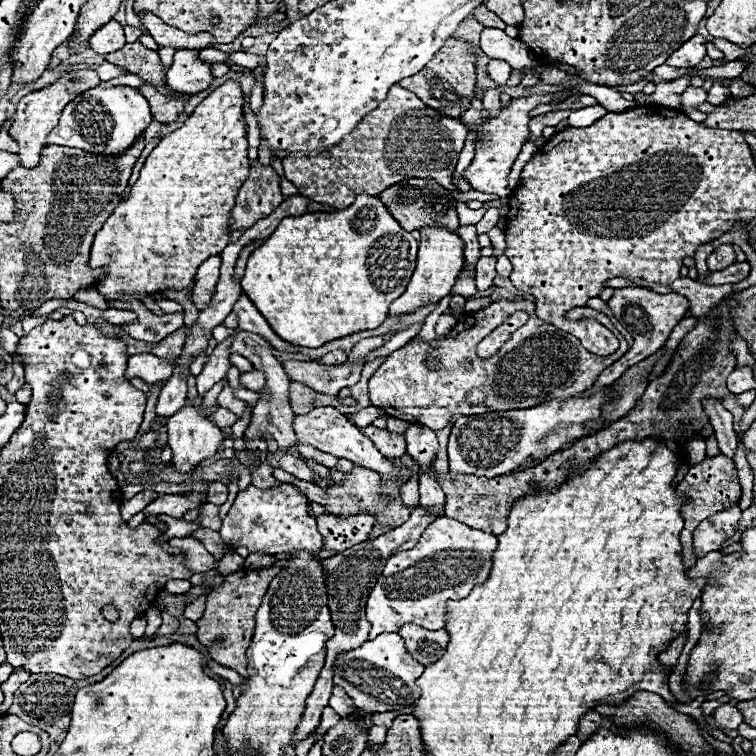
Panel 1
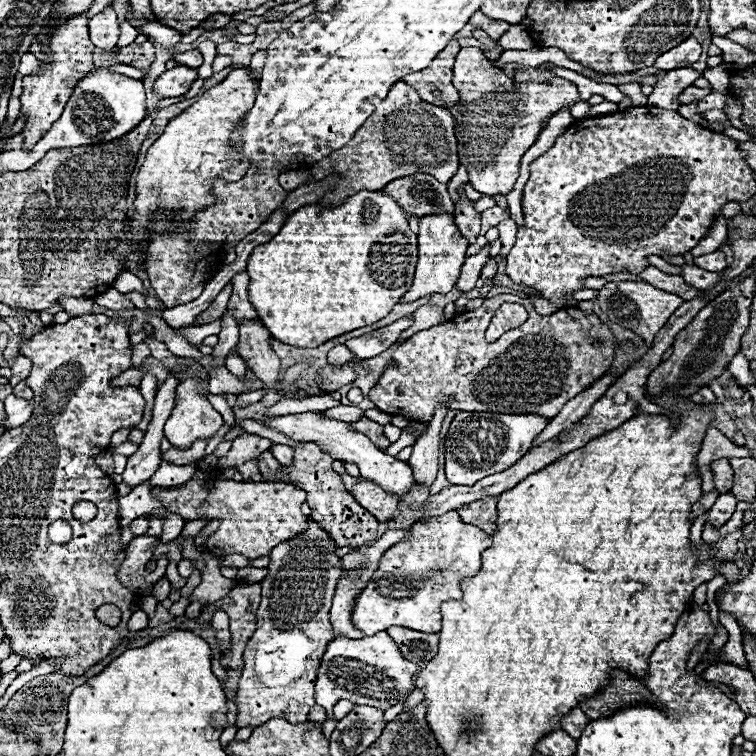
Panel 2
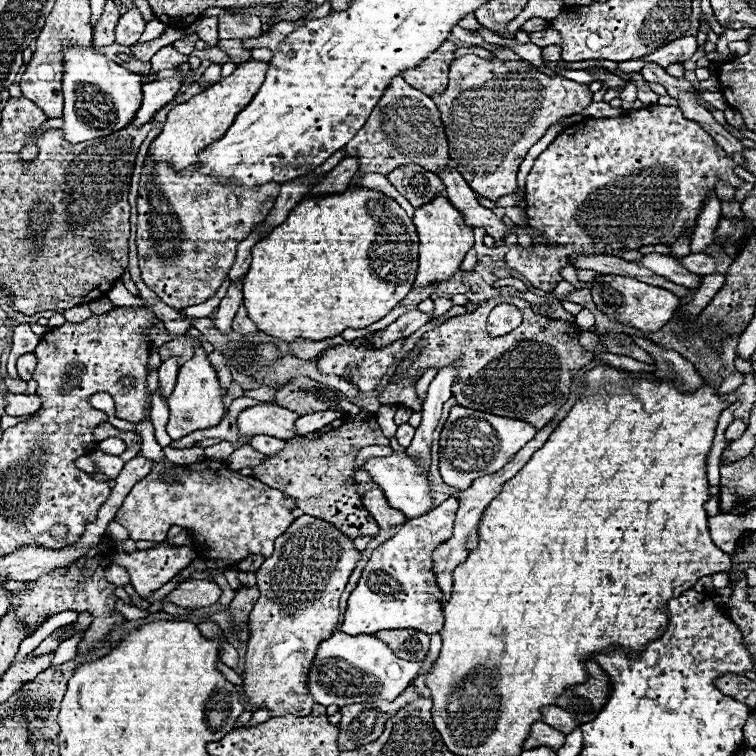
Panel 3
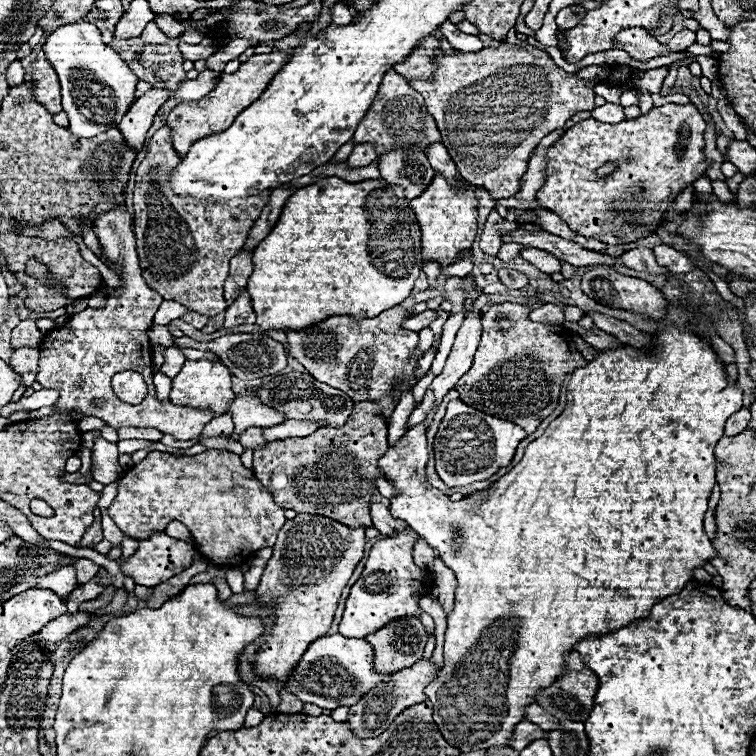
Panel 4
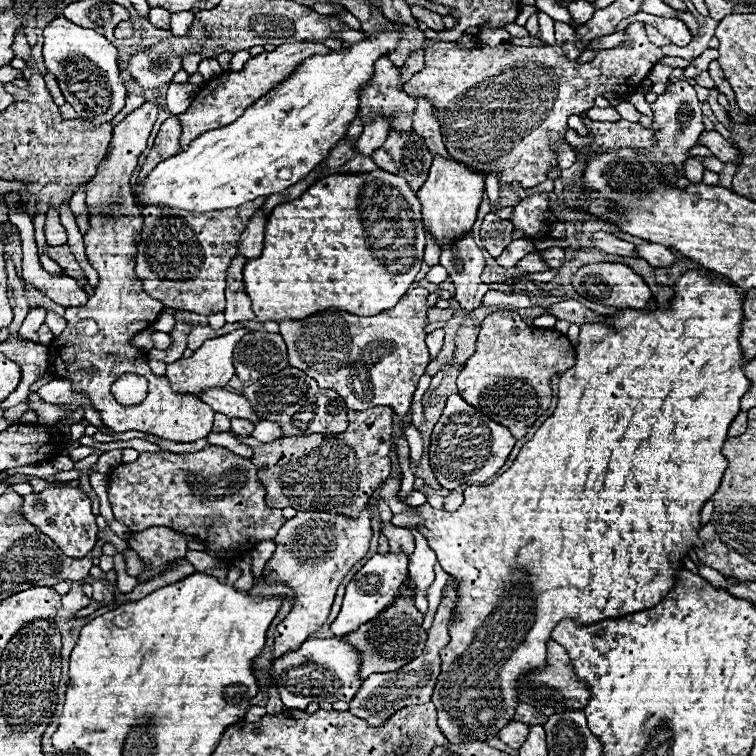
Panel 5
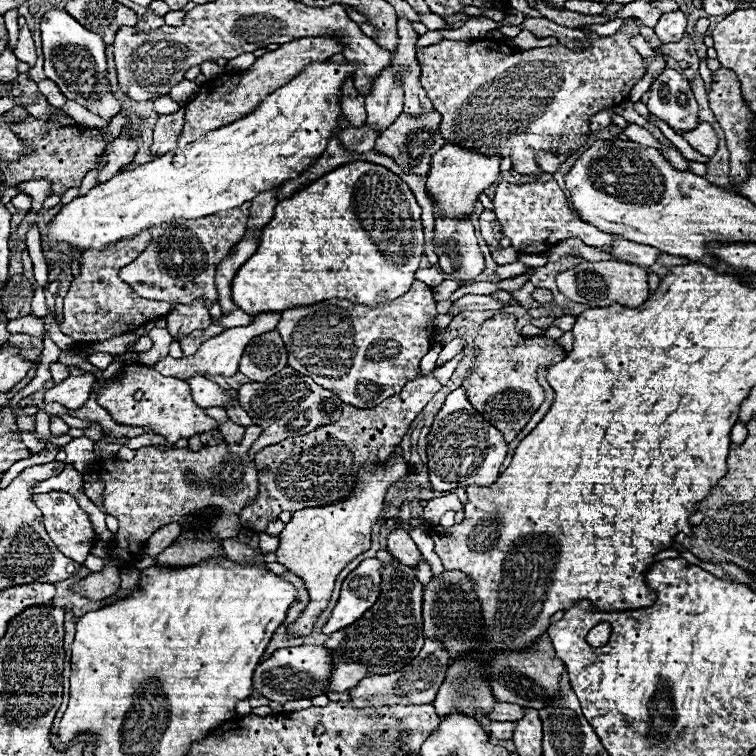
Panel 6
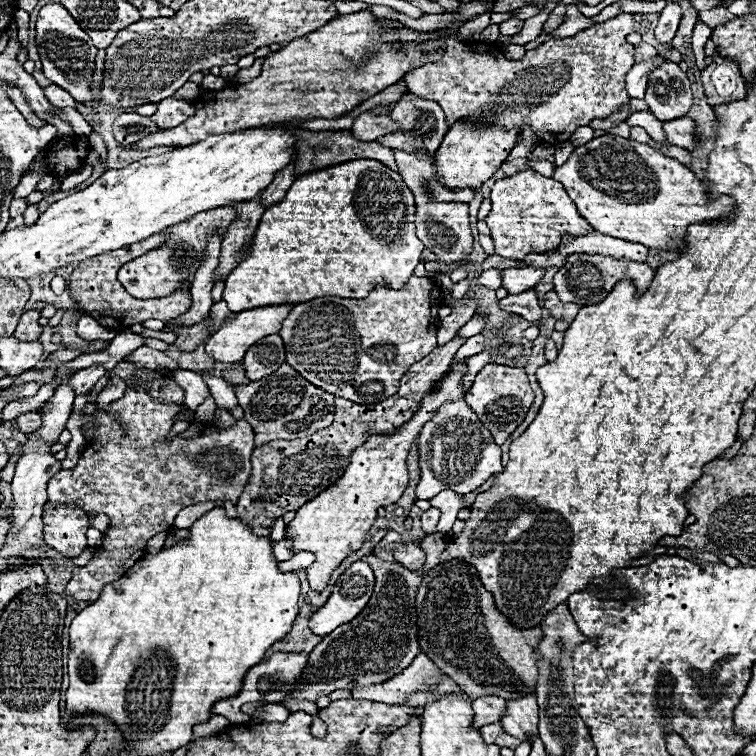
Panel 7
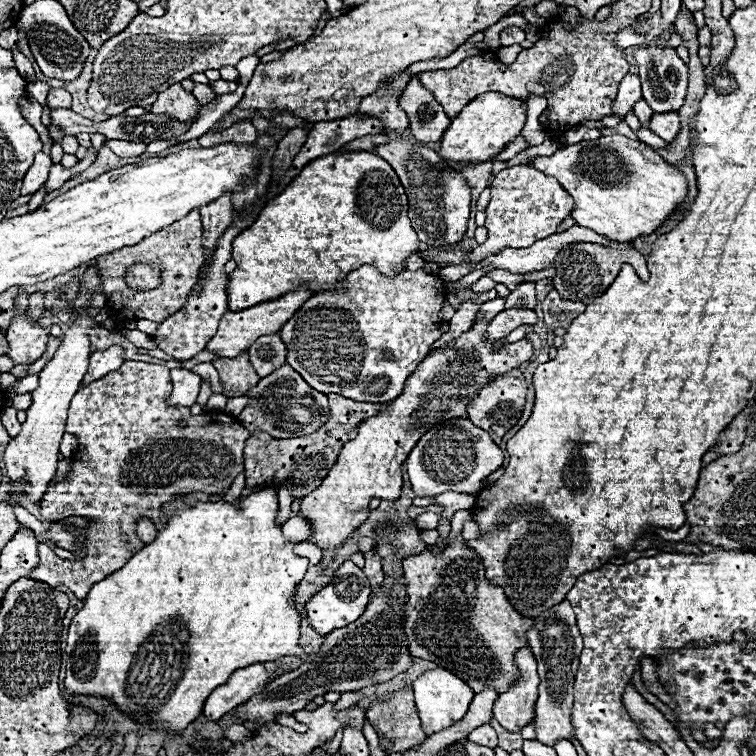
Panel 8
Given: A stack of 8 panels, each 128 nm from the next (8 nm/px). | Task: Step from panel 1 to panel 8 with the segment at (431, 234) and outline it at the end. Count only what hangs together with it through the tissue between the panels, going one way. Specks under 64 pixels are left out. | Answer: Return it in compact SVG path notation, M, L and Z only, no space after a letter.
M484 94L450 122L440 142L440 158L446 162L492 162L520 132L526 120L526 104L502 94Z

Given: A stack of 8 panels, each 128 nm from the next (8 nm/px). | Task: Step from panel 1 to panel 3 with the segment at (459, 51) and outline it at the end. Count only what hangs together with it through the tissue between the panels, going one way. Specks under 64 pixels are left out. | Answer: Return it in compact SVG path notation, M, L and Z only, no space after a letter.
M444 42L444 46L440 46L440 50L436 50L436 54L430 54L426 58L424 64L420 64L420 68L412 68L406 70L404 74L400 74L410 86L414 86L416 90L432 96L432 94L442 94L448 86L448 68L450 62L454 60L454 50L456 44L454 42Z

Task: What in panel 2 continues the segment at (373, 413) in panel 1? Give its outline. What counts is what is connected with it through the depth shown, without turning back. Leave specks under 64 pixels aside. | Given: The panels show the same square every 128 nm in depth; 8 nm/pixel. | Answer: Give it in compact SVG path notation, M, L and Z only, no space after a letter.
M344 404L326 410L326 414L328 414L330 418L340 418L340 420L344 420L344 422L348 422L348 424L358 422L360 418L364 418L364 410L362 410L362 408L358 408L358 406L344 406Z

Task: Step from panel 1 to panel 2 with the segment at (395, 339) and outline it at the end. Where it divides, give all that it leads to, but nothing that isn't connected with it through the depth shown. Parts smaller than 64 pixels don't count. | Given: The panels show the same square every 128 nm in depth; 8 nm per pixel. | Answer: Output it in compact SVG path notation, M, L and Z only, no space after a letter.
M426 304L426 306L420 306L414 314L412 314L412 328L406 328L404 332L402 332L402 336L396 340L396 344L402 344L404 340L408 340L412 334L416 334L416 332L420 332L420 330L426 330L426 328L432 328L432 326L436 326L436 324L440 324L442 322L442 310L440 308L436 308L436 306L430 306L430 304Z

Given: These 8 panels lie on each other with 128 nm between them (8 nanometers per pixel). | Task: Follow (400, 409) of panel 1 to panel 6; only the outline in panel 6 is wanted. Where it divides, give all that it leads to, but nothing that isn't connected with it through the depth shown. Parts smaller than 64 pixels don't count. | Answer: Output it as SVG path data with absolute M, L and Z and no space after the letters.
M496 314L494 318L488 318L480 326L474 344L476 358L462 380L462 388L472 406L504 434L506 442L512 442L544 402L542 386L536 380L538 370L562 362L566 350L546 336L520 336L516 332L516 316L512 314Z

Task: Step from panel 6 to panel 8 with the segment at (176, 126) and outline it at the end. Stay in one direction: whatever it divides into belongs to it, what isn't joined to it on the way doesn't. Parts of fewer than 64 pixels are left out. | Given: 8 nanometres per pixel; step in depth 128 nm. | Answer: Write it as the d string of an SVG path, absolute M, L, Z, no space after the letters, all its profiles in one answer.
M176 84L158 96L158 100L152 104L150 112L166 114L180 122L192 122L198 116L198 108L200 108L200 104L196 102L196 98L190 92L186 92L180 84Z

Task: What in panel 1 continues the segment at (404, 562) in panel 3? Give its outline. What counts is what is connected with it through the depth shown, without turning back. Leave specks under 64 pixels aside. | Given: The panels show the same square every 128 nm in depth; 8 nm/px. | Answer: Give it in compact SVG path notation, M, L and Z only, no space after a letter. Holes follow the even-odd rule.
M446 516L434 520L414 548L398 552L386 562L384 574L378 578L366 604L366 618L372 624L368 640L384 632L398 632L408 622L416 622L428 630L444 628L448 618L446 602L450 598L464 598L474 586L488 580L496 546L498 538L494 534L468 528ZM438 552L444 552L446 560L430 562Z

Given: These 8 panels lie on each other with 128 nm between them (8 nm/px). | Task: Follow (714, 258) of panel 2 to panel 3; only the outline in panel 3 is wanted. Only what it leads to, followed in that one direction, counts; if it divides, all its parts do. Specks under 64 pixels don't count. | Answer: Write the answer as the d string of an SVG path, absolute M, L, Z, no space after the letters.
M690 254L684 258L678 258L680 262L684 262L684 266L688 266L688 270L692 270L694 274L714 274L716 272L716 260L708 254Z

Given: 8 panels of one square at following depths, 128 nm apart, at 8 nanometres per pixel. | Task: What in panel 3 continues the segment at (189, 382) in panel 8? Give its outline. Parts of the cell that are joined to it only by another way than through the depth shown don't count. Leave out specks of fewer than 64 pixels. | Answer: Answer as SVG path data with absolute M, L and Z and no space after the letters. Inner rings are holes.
M260 404L240 412L238 428L240 428L240 434L248 434L248 436L266 434L278 440L288 440L298 436L294 432L294 422L298 418L300 416L296 412L290 412L286 408L280 408L274 404ZM222 441L219 444L206 447L204 456L206 456L206 458L216 458L216 460L226 460L234 450L235 448L231 442Z

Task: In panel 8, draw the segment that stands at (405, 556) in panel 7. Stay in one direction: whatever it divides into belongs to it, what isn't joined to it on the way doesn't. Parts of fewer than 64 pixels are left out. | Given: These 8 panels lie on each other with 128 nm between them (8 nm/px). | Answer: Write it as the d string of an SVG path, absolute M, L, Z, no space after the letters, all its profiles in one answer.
M464 544L448 546L440 556L434 556L432 552L424 550L420 554L404 558L402 564L410 598L404 622L404 630L408 632L410 654L414 658L430 660L440 668L450 670L460 680L464 680L474 692L486 688L506 692L520 676L518 666L514 664L514 654L516 650L528 646L526 632L532 628L534 622L518 614L506 600L504 592L484 578L484 566L480 558L474 554L474 550L466 548Z

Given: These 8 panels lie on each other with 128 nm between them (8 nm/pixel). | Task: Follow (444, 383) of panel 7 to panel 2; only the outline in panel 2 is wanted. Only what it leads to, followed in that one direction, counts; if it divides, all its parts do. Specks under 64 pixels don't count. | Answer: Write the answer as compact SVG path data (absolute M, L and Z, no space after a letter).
M310 522L308 530L292 542L284 542L276 546L270 554L268 564L268 576L262 580L262 602L256 612L256 632L248 640L248 646L244 650L244 670L240 676L240 694L236 692L236 704L238 704L238 718L236 728L258 728L264 722L272 718L284 718L290 724L302 724L308 720L308 712L314 706L314 682L318 674L320 660L326 652L328 642L332 636L332 626L328 620L332 594L336 590L336 582L340 574L344 574L340 566L340 558L334 556L336 544L332 544L330 534L324 534L316 522Z

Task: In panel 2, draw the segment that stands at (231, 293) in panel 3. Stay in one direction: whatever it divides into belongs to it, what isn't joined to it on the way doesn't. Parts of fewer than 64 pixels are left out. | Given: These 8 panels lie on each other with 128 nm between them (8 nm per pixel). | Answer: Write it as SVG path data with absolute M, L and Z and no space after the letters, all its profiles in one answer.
M226 310L222 316L222 332L218 334L218 344L214 346L212 358L214 358L214 366L224 366L226 364L226 356L228 352L236 346L238 342L238 322L232 318L232 314Z

